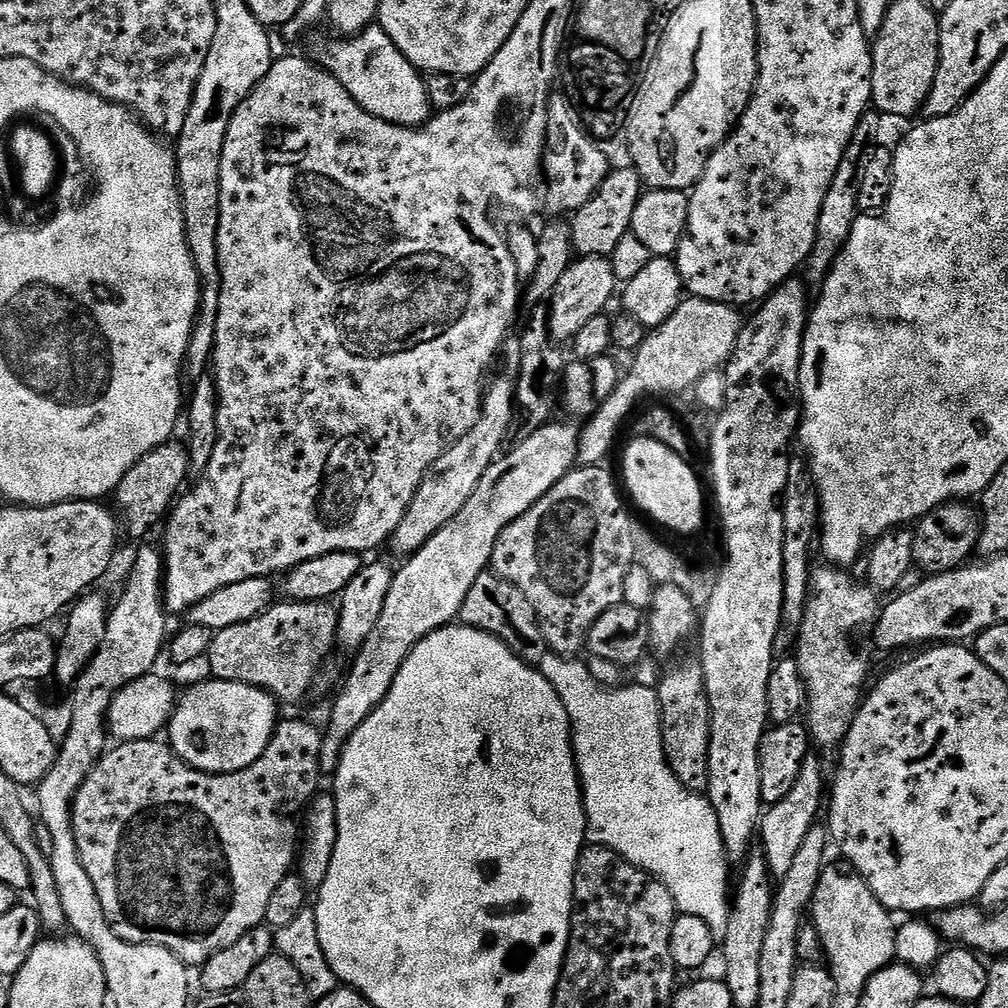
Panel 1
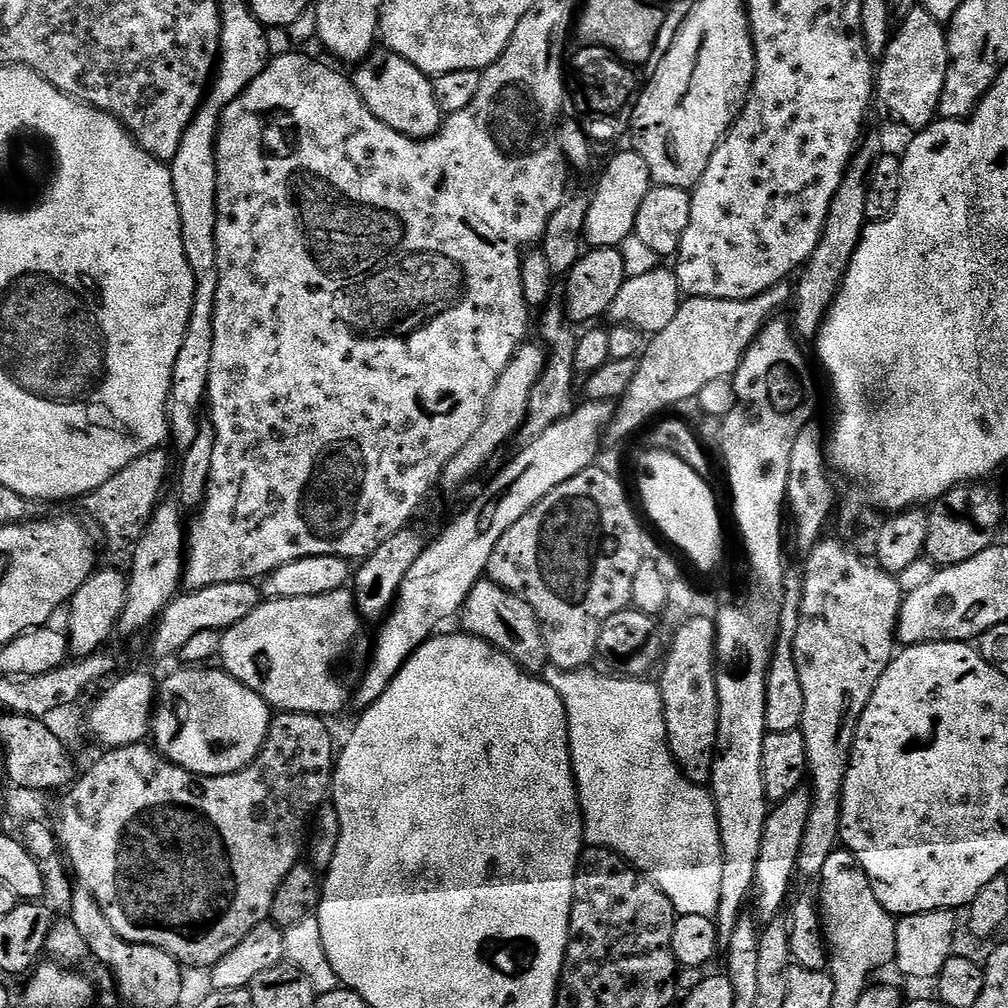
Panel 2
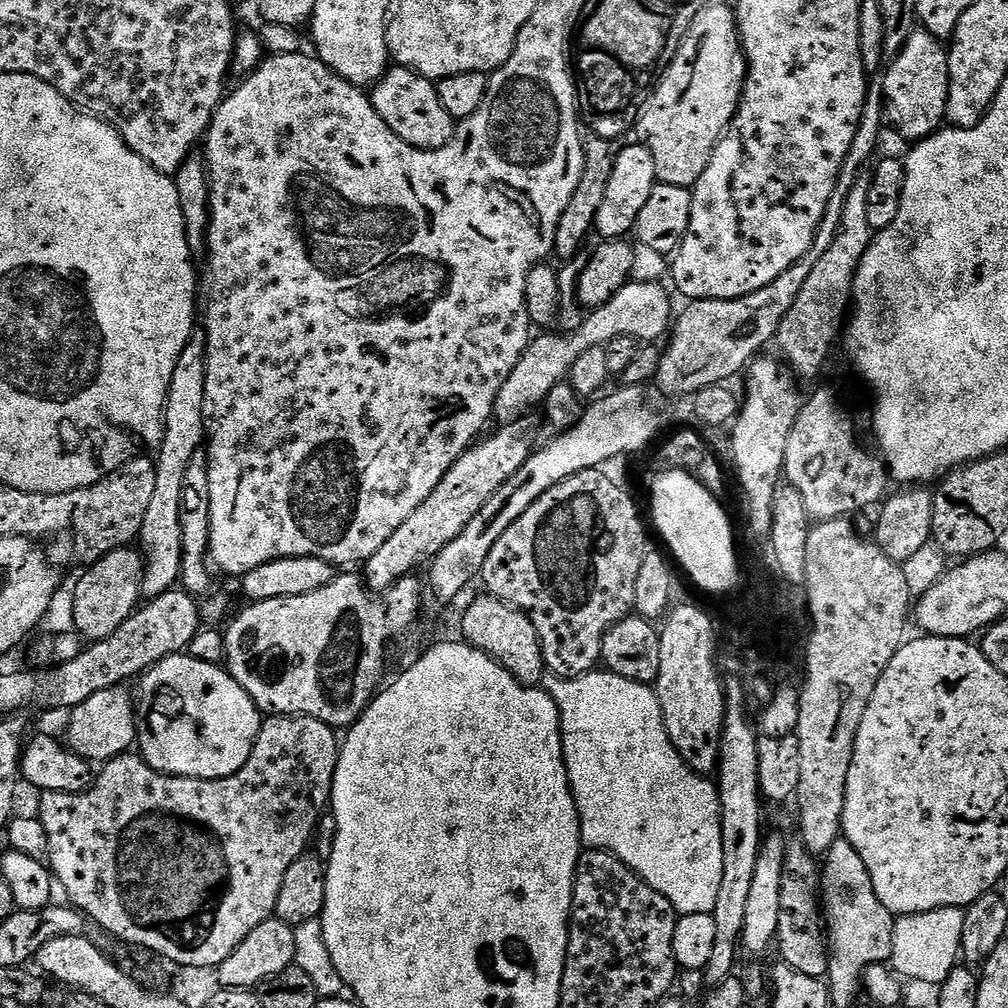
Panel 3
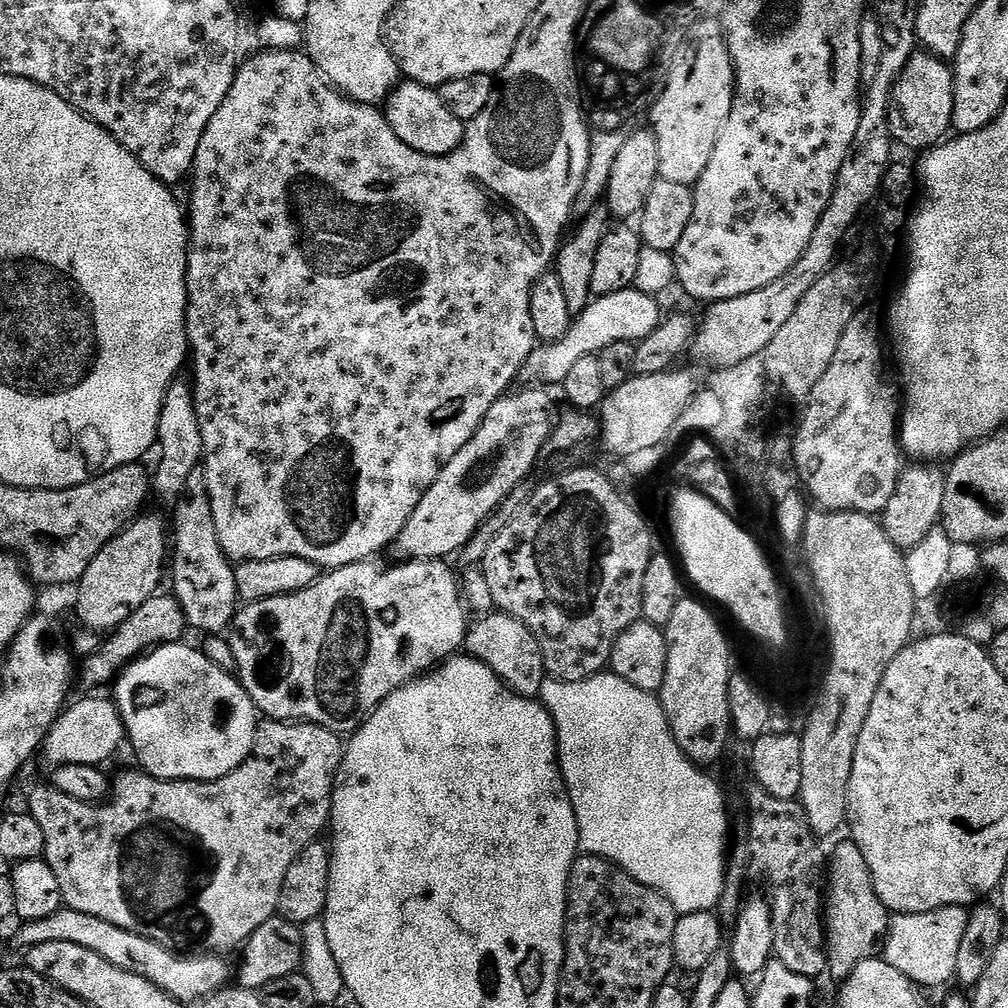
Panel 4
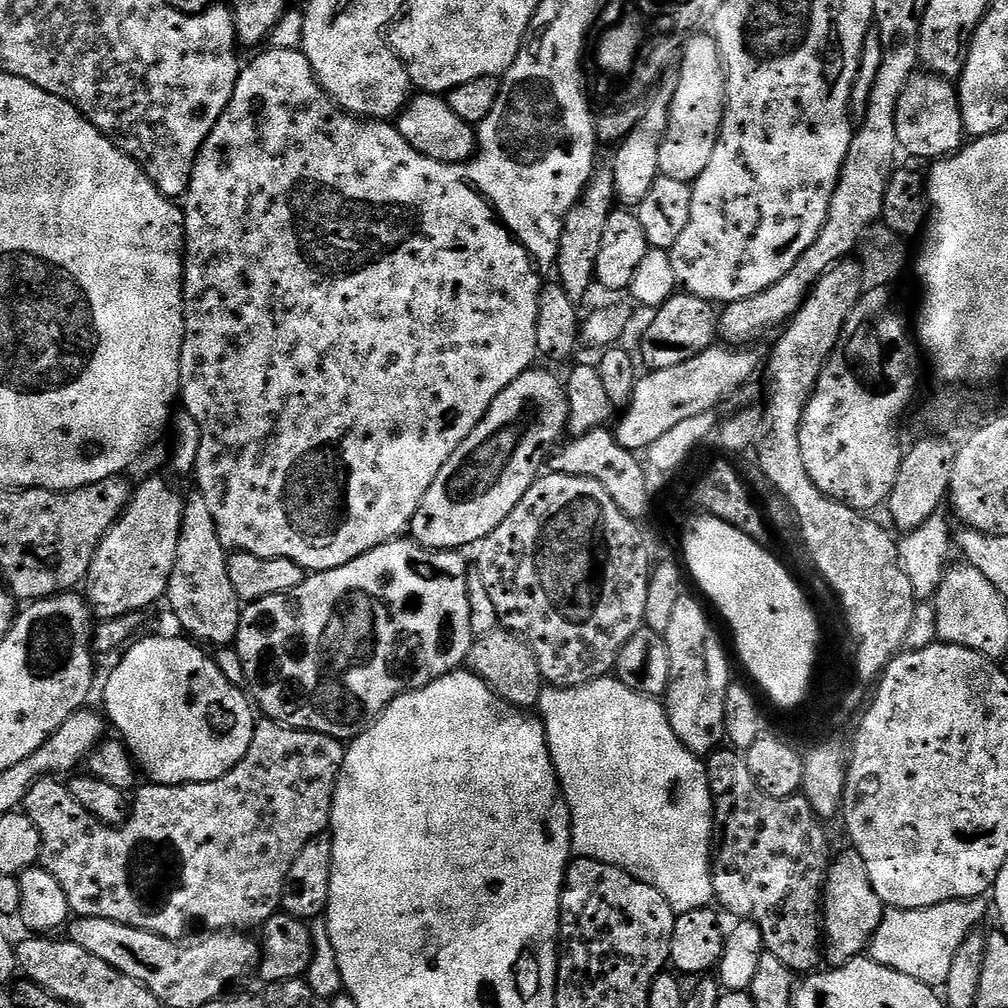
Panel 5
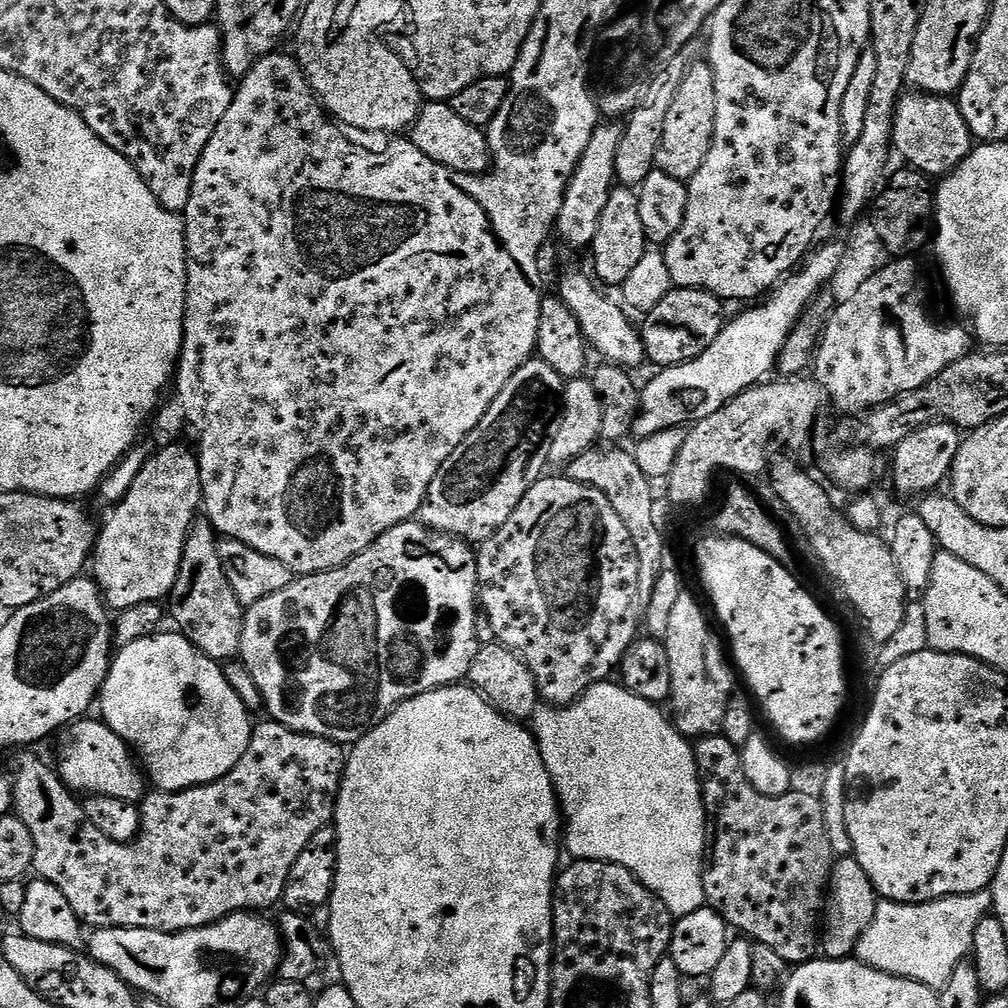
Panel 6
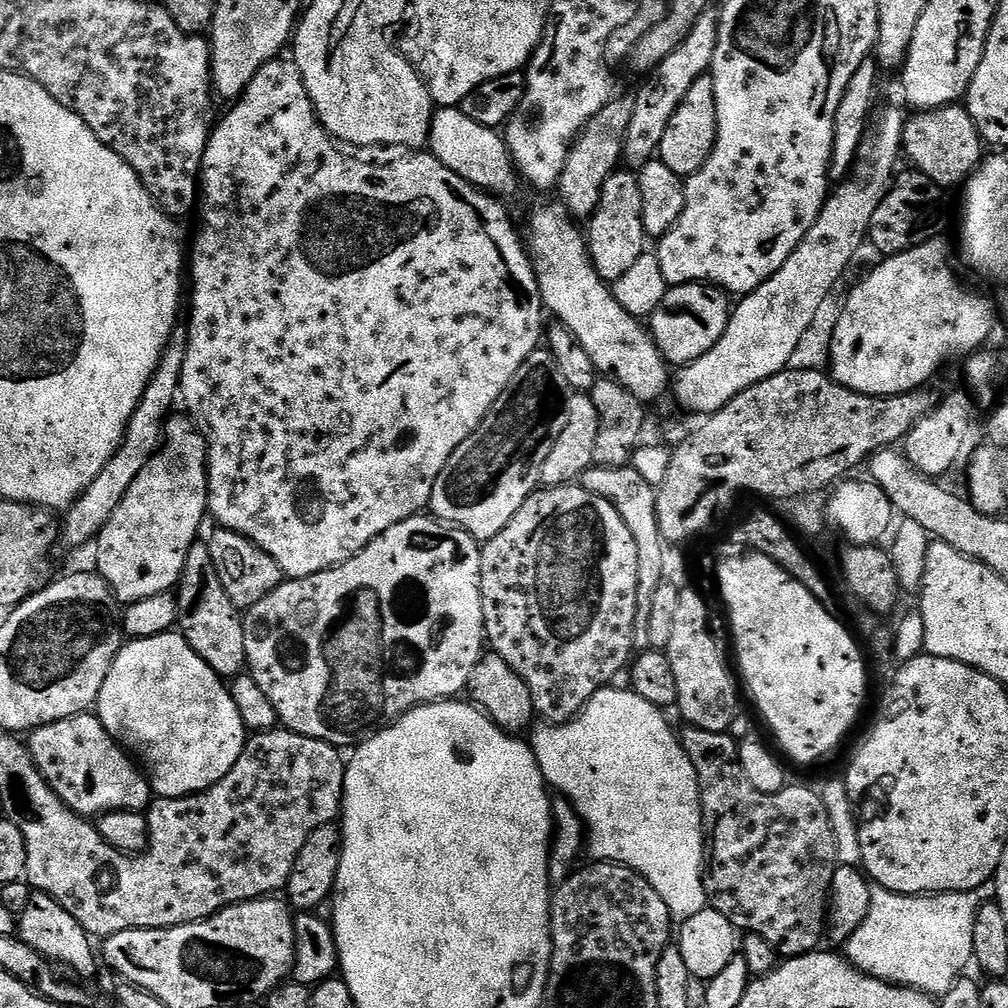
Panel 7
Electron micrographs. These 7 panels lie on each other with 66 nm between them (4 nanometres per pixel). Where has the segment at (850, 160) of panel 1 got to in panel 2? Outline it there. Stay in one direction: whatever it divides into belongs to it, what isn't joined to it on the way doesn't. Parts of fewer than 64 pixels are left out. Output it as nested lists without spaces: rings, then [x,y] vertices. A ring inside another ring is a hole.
[[[865,139],[859,145],[858,151],[848,164],[848,169],[844,171],[844,180],[838,186],[828,207],[826,222],[820,232],[818,246],[814,250],[814,254],[810,254],[808,261],[799,269],[800,281],[795,281],[794,284],[796,313],[790,316],[790,323],[795,335],[801,341],[815,341],[822,322],[834,302],[836,291],[844,281],[850,258],[854,258],[854,250],[858,248],[858,242],[864,233],[868,179],[872,173],[872,167],[876,164],[877,156],[882,152],[878,141],[867,140]]]

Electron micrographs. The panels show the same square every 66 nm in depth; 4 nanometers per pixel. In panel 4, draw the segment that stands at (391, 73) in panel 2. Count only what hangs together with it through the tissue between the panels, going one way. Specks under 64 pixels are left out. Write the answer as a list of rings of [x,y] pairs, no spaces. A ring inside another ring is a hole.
[[[410,79],[397,84],[396,89],[388,95],[382,111],[390,130],[394,130],[394,134],[398,134],[398,138],[402,138],[410,150],[418,150],[418,154],[445,156],[458,150],[464,140],[465,121],[454,118],[454,114],[446,110],[439,91],[425,84]]]

